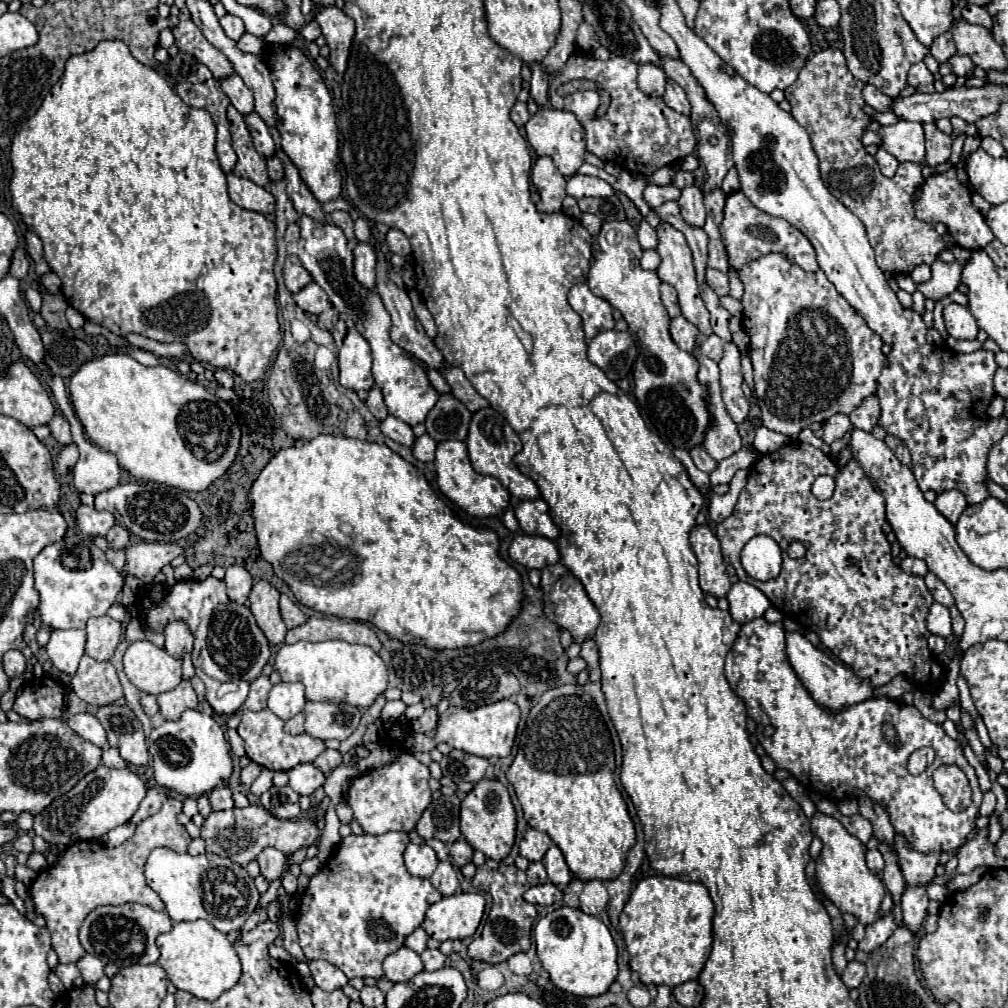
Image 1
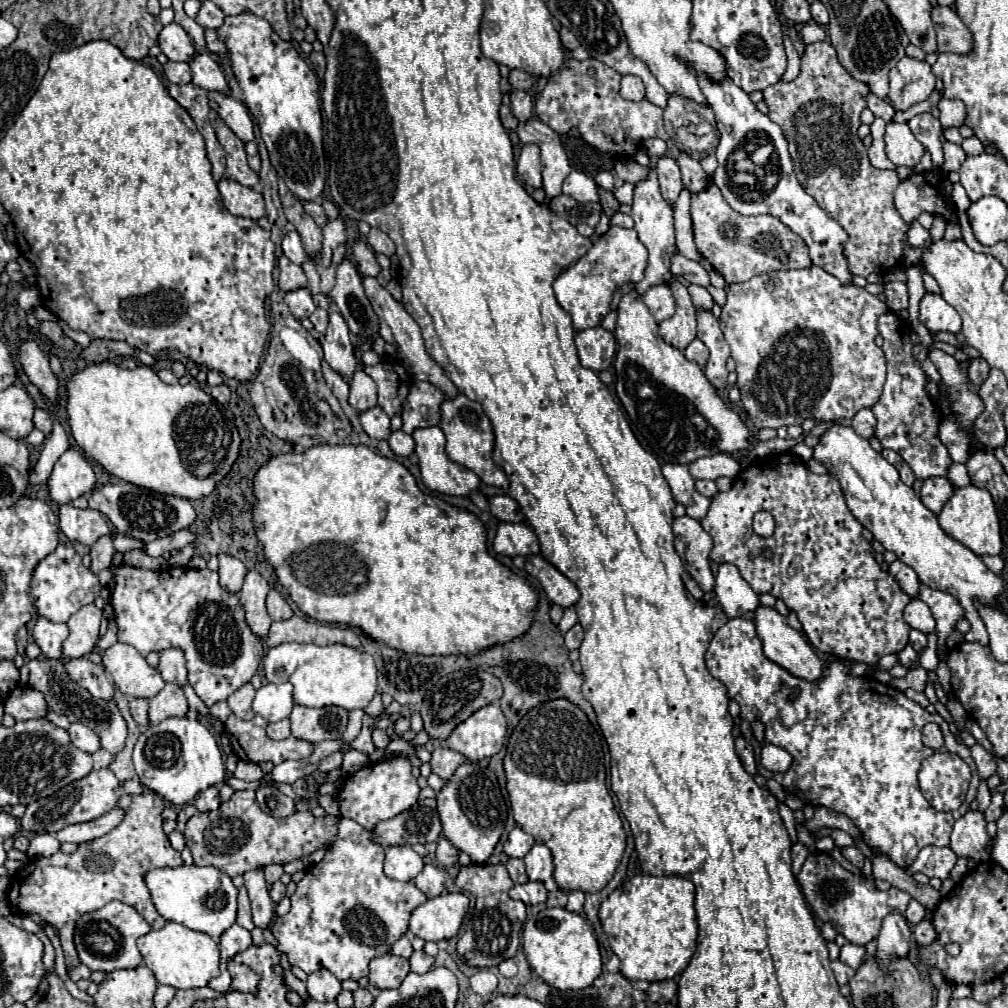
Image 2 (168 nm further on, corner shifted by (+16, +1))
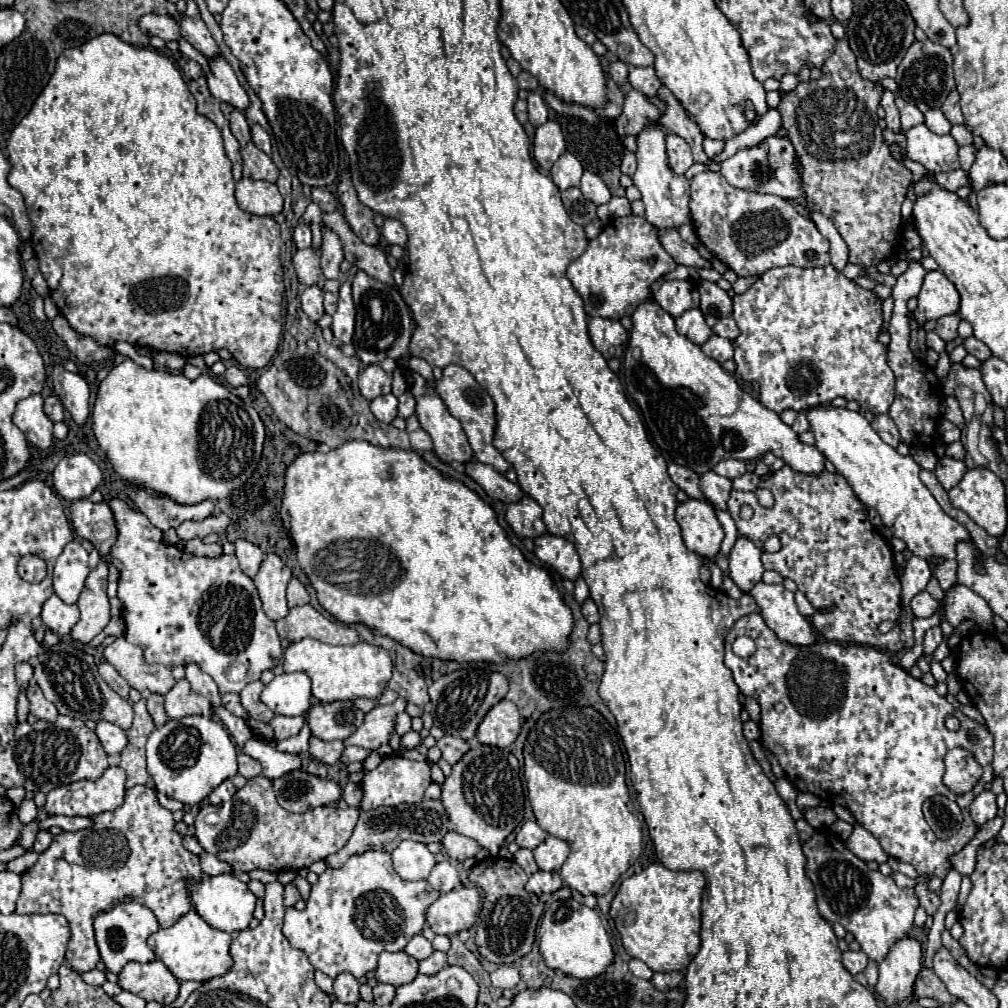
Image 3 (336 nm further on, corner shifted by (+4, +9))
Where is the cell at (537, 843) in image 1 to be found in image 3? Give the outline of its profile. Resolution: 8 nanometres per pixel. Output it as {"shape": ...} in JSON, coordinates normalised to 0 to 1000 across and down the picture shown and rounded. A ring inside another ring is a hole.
{"shape":[[[524,813],[512,827],[512,837],[516,841],[532,841],[536,835],[540,835],[542,829],[544,827],[530,813]]]}

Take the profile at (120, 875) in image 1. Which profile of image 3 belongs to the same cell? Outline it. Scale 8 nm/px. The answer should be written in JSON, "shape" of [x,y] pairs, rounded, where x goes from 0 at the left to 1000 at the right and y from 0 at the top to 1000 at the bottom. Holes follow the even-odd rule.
{"shape":[[[131,780],[125,784],[125,794],[119,802],[111,806],[101,806],[93,812],[91,823],[77,823],[77,825],[62,825],[54,829],[52,837],[40,847],[38,855],[22,867],[22,885],[16,895],[18,907],[62,907],[69,915],[71,933],[67,937],[65,954],[77,966],[95,960],[99,954],[97,938],[93,935],[93,921],[91,915],[97,905],[111,903],[115,897],[123,895],[125,891],[133,891],[143,895],[149,901],[159,919],[167,921],[175,917],[185,905],[188,905],[190,895],[185,887],[185,873],[192,871],[198,873],[200,863],[196,857],[196,849],[187,845],[181,839],[181,829],[173,823],[171,806],[161,802],[155,794],[153,782],[147,780]]]}

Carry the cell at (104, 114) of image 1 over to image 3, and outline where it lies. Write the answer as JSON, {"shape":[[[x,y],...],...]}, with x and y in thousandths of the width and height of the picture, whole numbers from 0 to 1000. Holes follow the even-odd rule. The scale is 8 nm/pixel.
{"shape":[[[101,34],[101,36],[95,36],[93,40],[87,40],[85,44],[77,46],[77,48],[67,48],[60,54],[58,62],[56,62],[56,71],[52,73],[48,85],[42,89],[42,93],[36,97],[32,109],[22,117],[20,125],[16,125],[16,129],[12,129],[12,135],[6,143],[6,151],[8,151],[8,161],[10,161],[10,173],[8,173],[8,183],[12,187],[16,187],[22,194],[24,194],[24,200],[26,200],[26,210],[28,210],[28,216],[30,216],[30,222],[32,222],[32,246],[36,250],[36,256],[40,260],[40,270],[44,272],[48,284],[50,284],[50,294],[54,298],[54,302],[58,304],[58,308],[62,310],[62,313],[67,317],[67,321],[79,329],[79,331],[87,331],[91,333],[95,339],[107,343],[115,337],[123,337],[123,339],[129,339],[129,341],[137,341],[137,343],[149,343],[151,347],[157,347],[157,349],[175,349],[175,351],[181,351],[185,355],[188,353],[200,353],[208,347],[218,347],[218,345],[224,345],[230,355],[242,363],[242,365],[262,365],[266,363],[266,359],[270,357],[272,349],[276,347],[276,339],[278,339],[278,333],[280,333],[280,296],[282,296],[282,280],[280,280],[280,262],[278,262],[278,246],[280,246],[280,236],[278,236],[278,222],[272,220],[272,216],[268,214],[252,214],[252,212],[246,212],[242,210],[240,206],[236,206],[234,202],[234,196],[232,196],[232,177],[230,177],[230,161],[226,161],[226,155],[222,151],[222,143],[220,143],[220,133],[218,129],[214,127],[212,121],[208,121],[204,115],[198,115],[194,111],[194,99],[192,95],[188,93],[181,73],[175,69],[175,65],[161,54],[153,52],[153,50],[147,50],[147,48],[137,48],[137,46],[131,46],[123,40],[119,40],[117,36],[113,34]]]}

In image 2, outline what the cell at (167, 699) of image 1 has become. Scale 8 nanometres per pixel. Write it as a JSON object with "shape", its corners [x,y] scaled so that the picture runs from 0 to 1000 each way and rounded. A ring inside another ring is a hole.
{"shape":[[[165,679],[149,696],[149,718],[155,720],[169,710],[185,710],[187,696],[179,681]]]}

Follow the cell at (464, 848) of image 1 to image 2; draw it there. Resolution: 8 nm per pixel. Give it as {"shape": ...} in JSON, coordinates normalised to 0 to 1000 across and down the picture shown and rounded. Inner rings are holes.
{"shape":[[[442,831],[435,833],[435,841],[433,841],[433,855],[438,861],[448,861],[454,855],[454,847],[456,843],[452,839],[448,839]]]}

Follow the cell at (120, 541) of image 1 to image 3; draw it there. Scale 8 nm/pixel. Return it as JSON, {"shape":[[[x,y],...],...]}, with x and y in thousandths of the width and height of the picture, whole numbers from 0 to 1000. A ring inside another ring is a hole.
{"shape":[[[105,550],[99,560],[89,567],[85,581],[75,597],[79,603],[79,615],[71,623],[71,633],[81,639],[87,639],[109,617],[109,597],[105,589],[105,571],[109,556],[109,550]]]}

